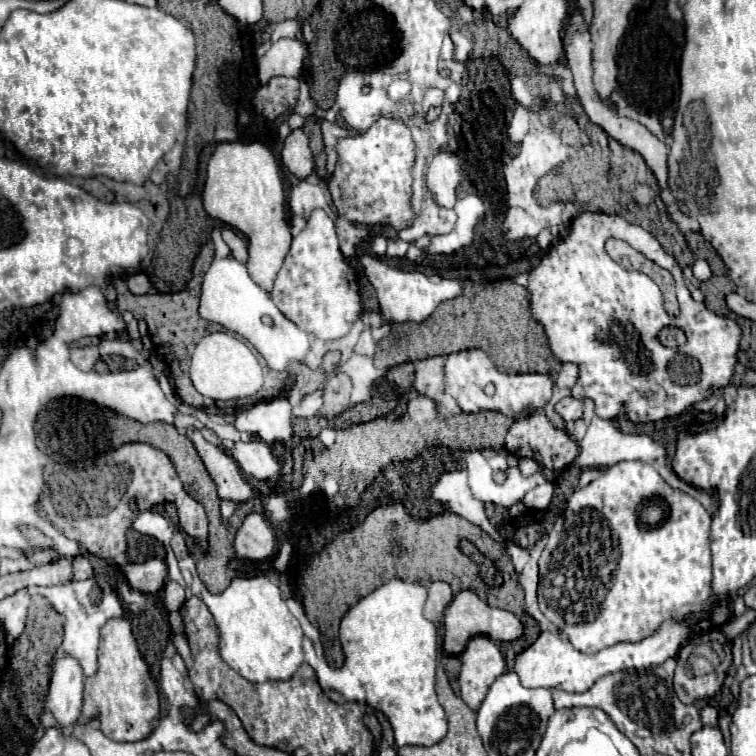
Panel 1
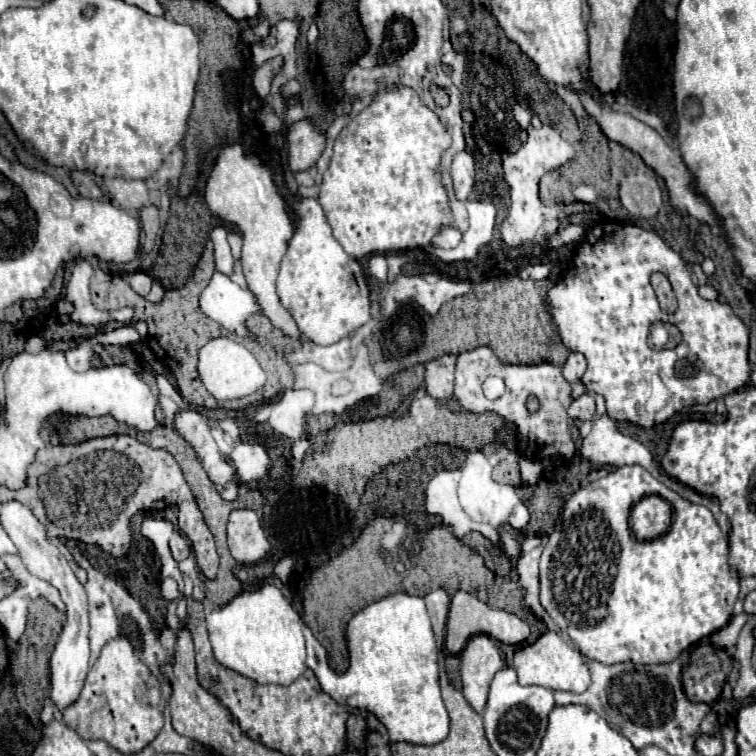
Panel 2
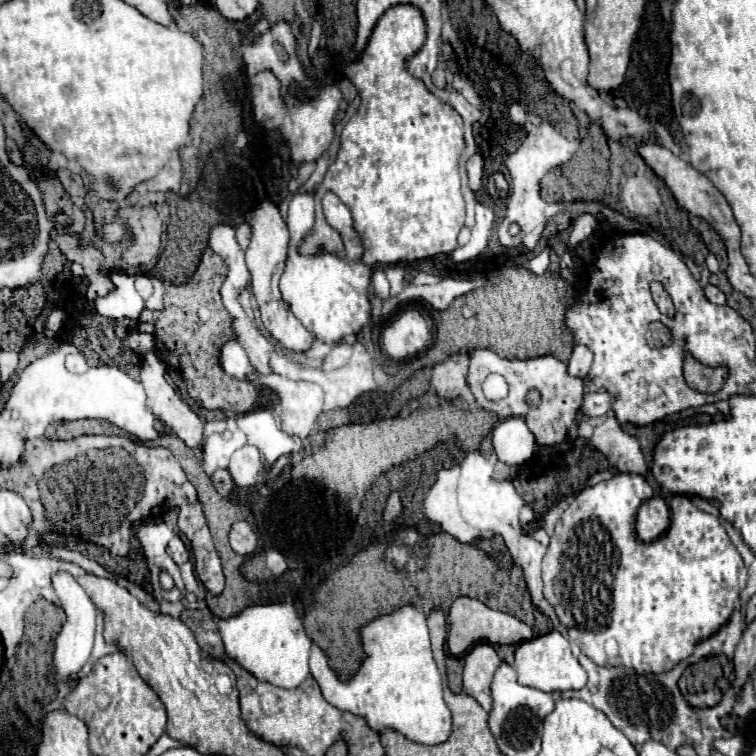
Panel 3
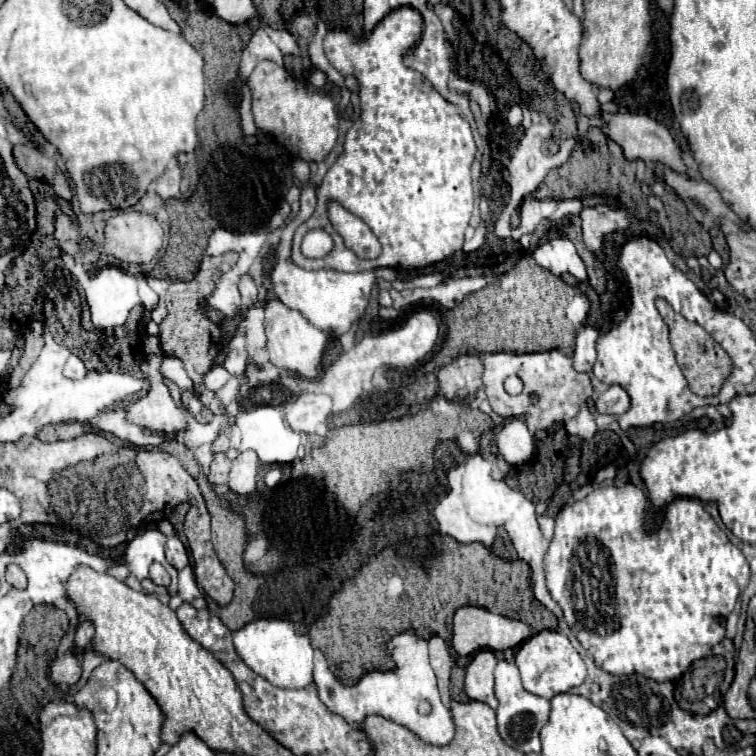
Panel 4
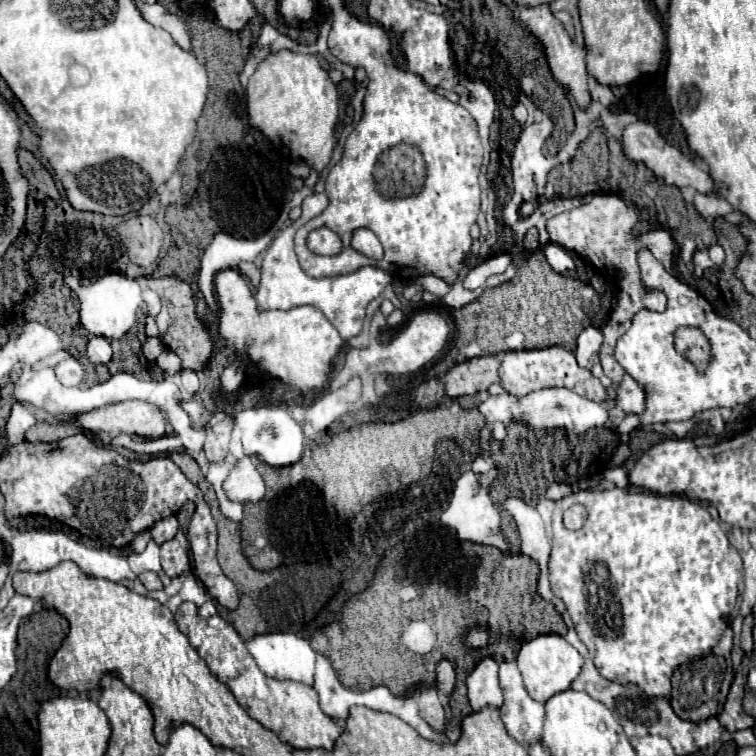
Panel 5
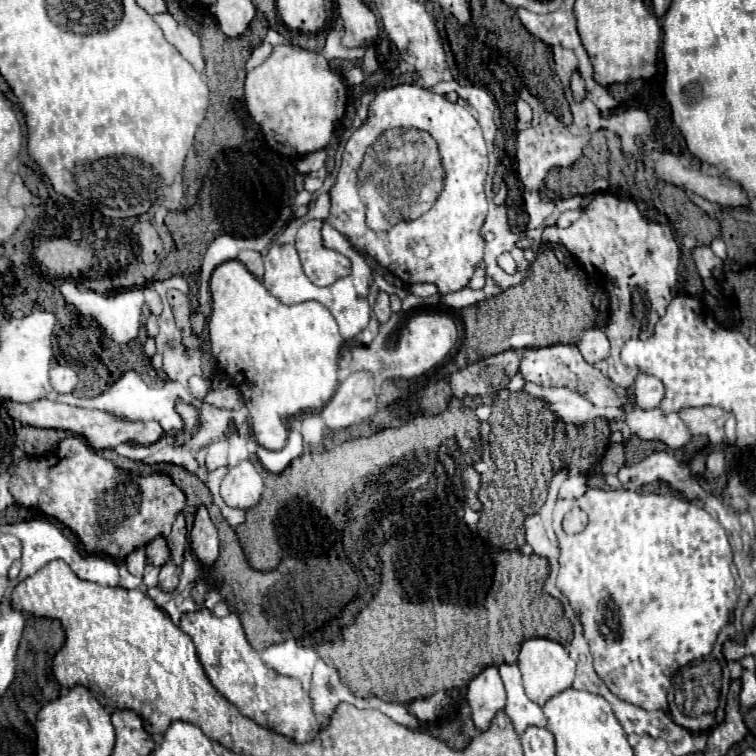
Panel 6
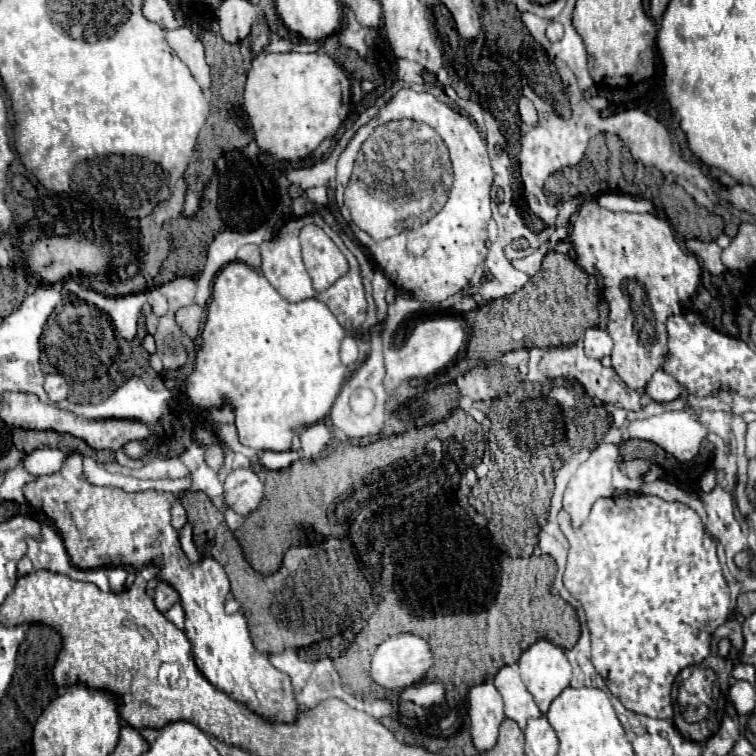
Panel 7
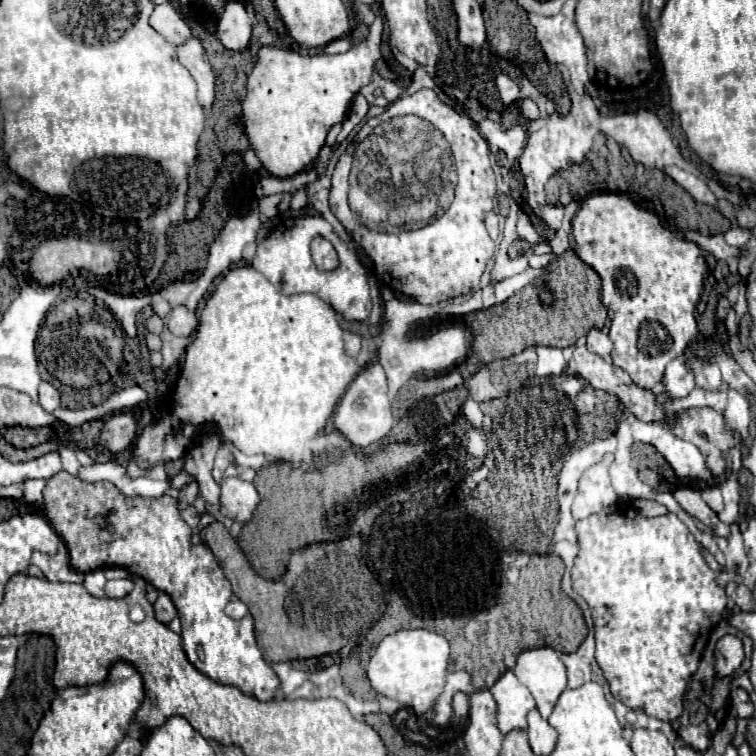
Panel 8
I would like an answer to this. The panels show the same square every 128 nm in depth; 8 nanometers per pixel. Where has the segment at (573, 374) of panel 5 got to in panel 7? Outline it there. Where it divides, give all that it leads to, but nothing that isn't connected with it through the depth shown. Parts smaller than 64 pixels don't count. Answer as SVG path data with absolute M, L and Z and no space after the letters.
M578 342L578 344L572 344L572 346L568 346L568 348L548 348L546 354L544 354L542 360L540 360L540 370L542 370L548 378L560 378L560 376L564 376L564 378L570 378L570 380L578 380L578 382L586 388L586 394L588 394L588 396L592 396L592 398L596 396L596 398L600 398L600 400L606 402L606 404L616 404L616 406L620 406L620 408L624 408L624 410L634 410L634 412L642 410L640 398L636 396L638 392L630 390L630 388L616 376L616 372L614 372L612 368L602 366L600 360L588 358L588 356L584 354L584 348L582 348L580 342Z

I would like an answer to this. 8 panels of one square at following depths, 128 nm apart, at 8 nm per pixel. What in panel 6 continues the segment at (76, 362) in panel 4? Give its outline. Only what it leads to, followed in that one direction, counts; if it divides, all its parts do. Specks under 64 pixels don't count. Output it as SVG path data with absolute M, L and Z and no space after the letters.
M56 364L50 368L50 384L56 392L60 394L68 394L74 390L78 382L78 376L76 372L70 368L70 366L62 366L62 364Z

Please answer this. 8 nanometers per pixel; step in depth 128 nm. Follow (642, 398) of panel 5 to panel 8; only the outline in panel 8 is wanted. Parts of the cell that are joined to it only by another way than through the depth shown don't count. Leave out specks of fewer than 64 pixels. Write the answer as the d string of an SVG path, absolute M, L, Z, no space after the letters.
M674 358L666 366L664 374L664 386L672 398L682 398L688 396L694 390L694 372L688 366L686 358Z

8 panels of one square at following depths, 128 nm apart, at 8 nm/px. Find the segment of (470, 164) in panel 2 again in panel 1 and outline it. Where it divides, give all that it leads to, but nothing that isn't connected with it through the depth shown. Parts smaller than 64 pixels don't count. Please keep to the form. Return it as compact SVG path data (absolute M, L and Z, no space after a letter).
M450 152L434 156L428 168L428 188L432 190L436 202L440 206L452 208L458 200L456 190L464 178L462 158Z

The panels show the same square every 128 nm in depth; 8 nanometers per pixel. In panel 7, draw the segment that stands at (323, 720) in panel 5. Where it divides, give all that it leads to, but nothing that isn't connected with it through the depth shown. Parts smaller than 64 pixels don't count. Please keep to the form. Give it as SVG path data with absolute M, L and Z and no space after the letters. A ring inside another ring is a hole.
M70 454L60 472L40 476L36 482L26 484L24 494L34 508L44 510L56 524L76 568L134 566L142 570L148 564L158 566L160 572L156 578L170 584L180 594L180 604L186 614L184 634L192 644L198 670L216 688L270 722L292 722L296 718L298 706L290 678L270 664L268 654L254 648L244 615L224 612L224 600L230 592L224 568L214 558L190 562L182 552L178 534L170 524L170 506L176 500L174 494L158 494L152 490L128 494L120 488L90 484L82 476L80 454ZM108 528L112 528L112 540L120 544L120 552L108 552Z

